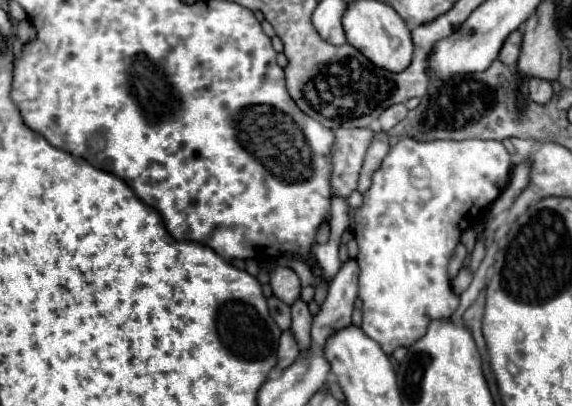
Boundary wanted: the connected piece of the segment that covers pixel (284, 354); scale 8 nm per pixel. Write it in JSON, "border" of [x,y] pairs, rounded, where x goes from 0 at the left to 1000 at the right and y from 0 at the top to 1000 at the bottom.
{"border":[[[498,813],[491,823],[491,837],[488,837],[488,862],[484,862],[488,892],[484,892],[484,906],[491,906],[491,911],[502,906],[505,897],[516,892],[519,877],[523,877],[523,847],[519,847],[512,818],[509,813]]]}

